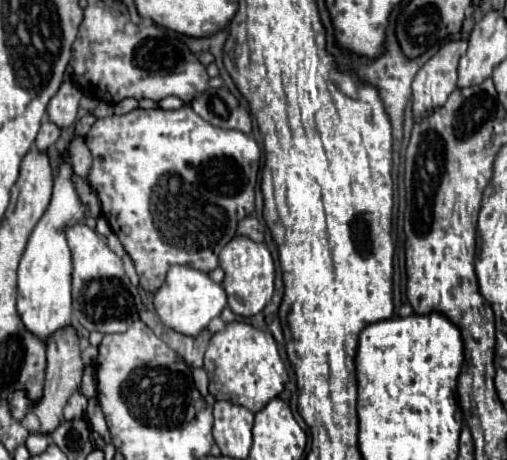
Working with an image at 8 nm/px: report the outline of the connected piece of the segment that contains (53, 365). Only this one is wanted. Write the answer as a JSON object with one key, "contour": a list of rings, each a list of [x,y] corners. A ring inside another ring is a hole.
{"contour":[[[65,326],[57,330],[49,340],[47,340],[47,378],[45,378],[45,392],[39,404],[33,408],[33,412],[41,420],[41,430],[51,434],[63,416],[63,406],[69,400],[73,392],[79,390],[81,386],[81,376],[83,376],[83,360],[81,360],[81,348],[79,348],[79,336],[73,326]]]}

